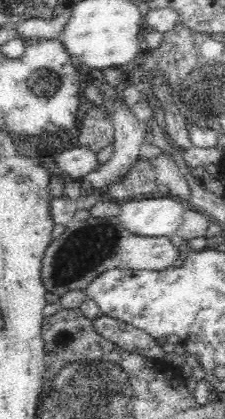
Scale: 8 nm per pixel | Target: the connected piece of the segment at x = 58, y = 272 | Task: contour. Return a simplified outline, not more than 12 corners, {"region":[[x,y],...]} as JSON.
{"region":[[116,217],[73,219],[41,278],[59,297],[110,269],[163,272],[180,250]]}

